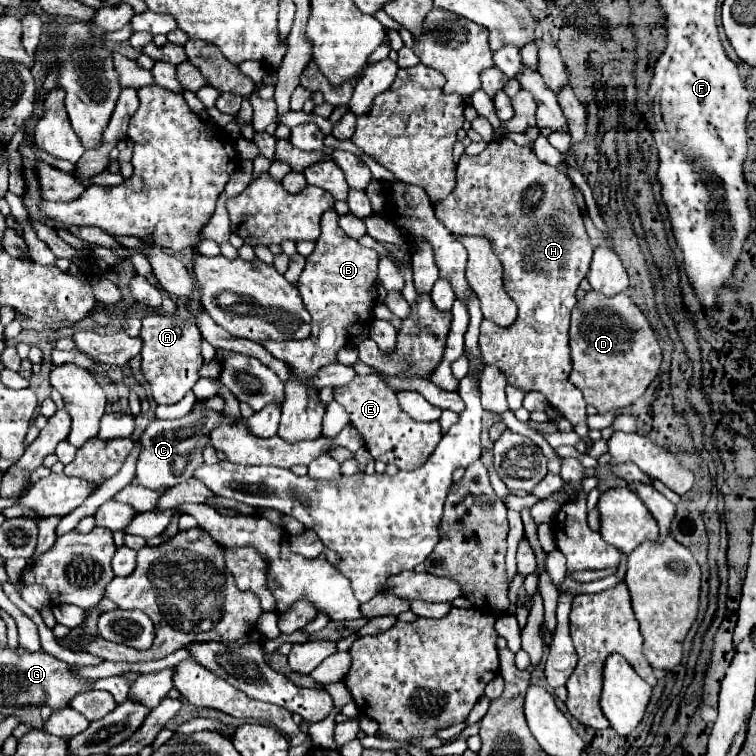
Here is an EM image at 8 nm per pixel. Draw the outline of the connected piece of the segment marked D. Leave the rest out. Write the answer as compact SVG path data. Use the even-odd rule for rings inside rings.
M590 291L572 309L570 359L572 359L572 371L568 375L568 381L572 385L576 385L576 389L582 391L588 405L596 407L598 413L608 413L610 409L628 407L638 397L642 397L642 393L646 391L650 381L658 375L658 369L662 363L662 353L660 353L658 341L654 337L654 331L648 325L648 319L632 303L632 299L626 293L618 293L614 297L604 297L602 293Z

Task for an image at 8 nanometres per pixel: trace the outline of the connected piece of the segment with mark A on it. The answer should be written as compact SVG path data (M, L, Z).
M146 313L142 317L142 373L150 385L152 397L158 405L178 403L200 379L200 365L204 363L200 353L200 329L196 323L182 319L180 315Z

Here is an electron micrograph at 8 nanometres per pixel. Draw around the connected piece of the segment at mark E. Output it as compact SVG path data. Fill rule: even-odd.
M356 375L352 383L344 387L334 387L334 399L346 409L346 413L350 415L350 421L364 435L366 449L370 451L370 455L376 461L392 463L402 471L412 471L424 465L424 461L428 461L428 457L432 455L432 449L436 449L442 437L442 429L438 421L420 423L408 417L398 407L396 393L378 375L366 375L366 377Z

